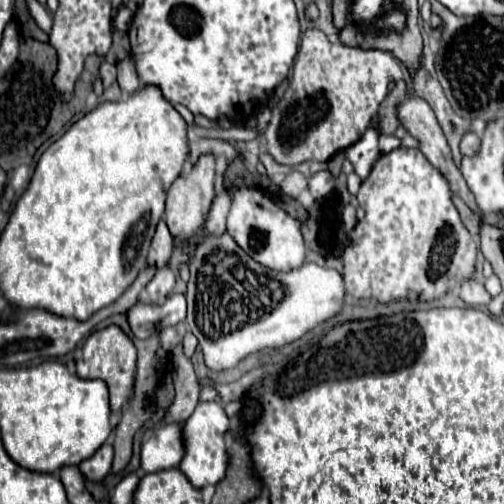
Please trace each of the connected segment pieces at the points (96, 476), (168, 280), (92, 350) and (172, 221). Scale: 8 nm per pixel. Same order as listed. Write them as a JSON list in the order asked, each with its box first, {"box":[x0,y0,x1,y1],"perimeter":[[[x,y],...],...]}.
[{"box":[79,442,113,480],"perimeter":[[[105,442],[89,460],[83,460],[79,464],[79,470],[89,480],[103,480],[111,470],[111,462],[113,462],[113,446]]]},{"box":[147,268,175,304],"perimeter":[[[159,268],[157,274],[153,276],[153,280],[147,284],[147,294],[149,294],[149,300],[155,302],[155,304],[161,304],[167,300],[167,296],[171,294],[173,286],[175,286],[175,272],[171,268]]]},{"box":[77,326,137,412],"perimeter":[[[107,326],[99,332],[93,332],[83,344],[83,356],[77,360],[77,376],[79,378],[101,378],[109,386],[111,410],[117,412],[131,396],[133,378],[135,378],[135,360],[137,352],[131,338],[119,326]]]},{"box":[165,154,215,242],"perimeter":[[[201,154],[199,160],[193,164],[193,168],[189,172],[183,172],[173,182],[173,186],[169,188],[169,194],[167,194],[165,222],[177,242],[191,240],[191,234],[195,234],[203,228],[203,218],[207,216],[213,194],[215,194],[215,156]]]}]

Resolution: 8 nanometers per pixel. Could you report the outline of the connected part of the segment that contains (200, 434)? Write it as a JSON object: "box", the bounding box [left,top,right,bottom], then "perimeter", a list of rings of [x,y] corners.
{"box":[179,402,231,488],"perimeter":[[[199,402],[191,418],[183,424],[183,440],[185,440],[185,458],[179,464],[179,470],[187,476],[187,480],[195,488],[205,488],[205,486],[217,486],[229,468],[229,454],[225,440],[229,436],[231,422],[221,404],[217,402]]]}

